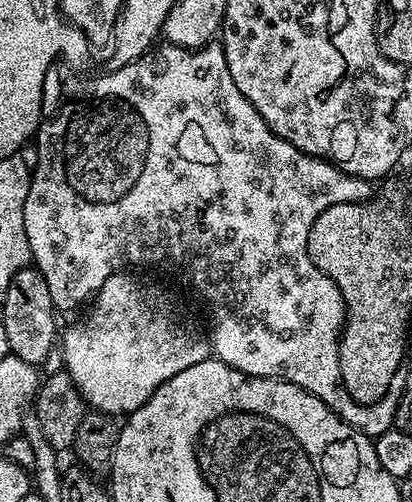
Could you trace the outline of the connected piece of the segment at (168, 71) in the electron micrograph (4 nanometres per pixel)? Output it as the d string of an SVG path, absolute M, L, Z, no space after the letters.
M213 40L198 50L183 50L181 46L157 45L155 48L136 58L117 70L109 69L101 73L85 90L80 90L76 98L63 103L52 118L44 118L40 129L34 135L36 146L36 166L32 170L32 183L26 192L24 205L24 223L28 247L32 253L31 261L46 280L50 288L50 300L57 311L72 310L87 303L102 288L102 284L117 269L120 261L133 262L136 266L148 266L159 258L165 258L176 266L188 269L188 278L192 286L204 297L208 310L212 313L212 334L210 333L210 350L219 361L225 362L232 370L249 374L255 378L283 378L322 400L337 414L342 421L356 430L362 431L367 438L376 439L382 432L393 429L396 425L396 398L389 396L378 400L372 406L359 406L346 392L340 375L340 336L338 314L332 311L332 298L337 297L336 287L332 281L313 266L308 255L308 230L314 220L326 208L343 202L362 202L372 197L374 186L369 179L356 178L342 172L337 166L331 166L320 158L302 154L294 144L282 140L268 127L266 120L238 92L234 76L226 64L223 45Z

